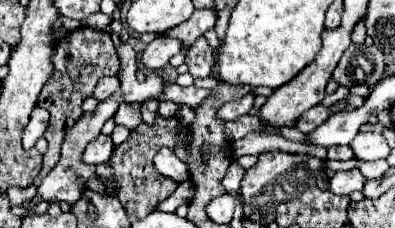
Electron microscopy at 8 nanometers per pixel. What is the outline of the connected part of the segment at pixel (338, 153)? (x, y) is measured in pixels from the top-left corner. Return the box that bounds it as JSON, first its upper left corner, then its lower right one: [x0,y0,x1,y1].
[326,145,354,161]

